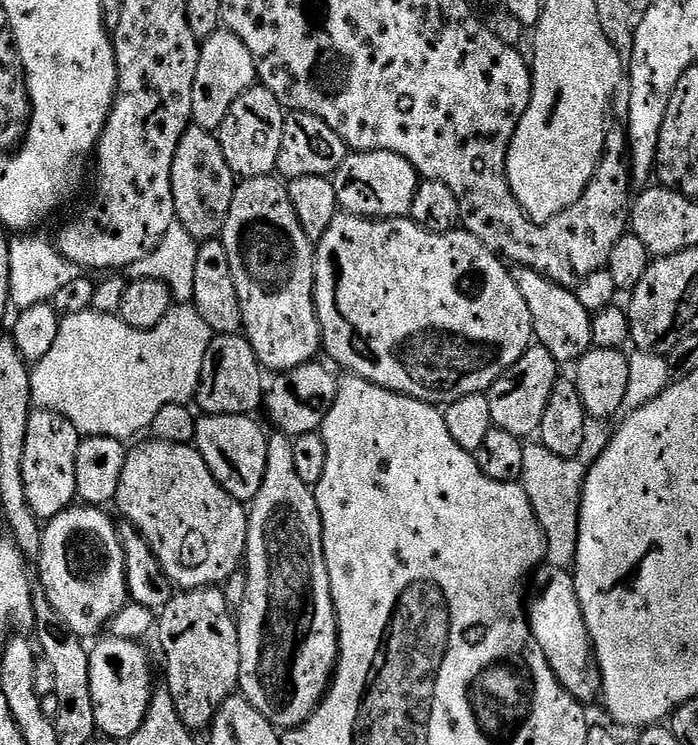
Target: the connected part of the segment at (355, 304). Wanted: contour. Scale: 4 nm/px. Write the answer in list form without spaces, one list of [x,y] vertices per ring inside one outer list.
[[[337,214],[334,222],[330,222],[330,230],[322,234],[315,249],[314,302],[320,323],[322,348],[325,353],[329,352],[332,355],[331,363],[341,364],[345,373],[361,376],[386,390],[401,392],[427,404],[447,406],[453,404],[458,398],[487,393],[494,381],[506,370],[510,370],[510,366],[514,366],[514,362],[518,362],[518,358],[522,358],[522,354],[526,354],[526,350],[534,343],[530,309],[526,306],[518,286],[514,286],[509,265],[482,242],[478,242],[474,234],[463,230],[431,232],[418,226],[410,218],[373,220],[362,216]]]

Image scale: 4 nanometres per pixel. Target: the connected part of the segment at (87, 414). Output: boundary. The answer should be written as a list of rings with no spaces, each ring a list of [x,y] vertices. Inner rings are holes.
[[[180,306],[172,307],[166,314],[166,318],[162,318],[162,322],[158,322],[158,326],[154,326],[150,330],[138,330],[126,326],[126,322],[122,322],[119,315],[107,316],[101,312],[91,310],[82,314],[70,314],[61,319],[58,338],[54,338],[54,346],[50,346],[46,358],[39,360],[31,369],[32,403],[36,408],[45,408],[51,412],[62,414],[84,436],[109,436],[115,440],[131,441],[131,436],[138,435],[143,428],[144,431],[151,429],[154,414],[158,414],[158,410],[162,410],[162,406],[188,404],[195,397],[198,378],[202,370],[202,358],[206,358],[206,350],[210,346],[213,335],[210,326],[206,326],[206,322],[202,322],[202,318],[197,314],[195,308],[191,306],[185,306],[185,308],[180,308]]]

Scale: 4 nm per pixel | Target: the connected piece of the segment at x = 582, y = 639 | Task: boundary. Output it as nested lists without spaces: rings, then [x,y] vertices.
[[[545,562],[532,573],[531,584],[532,597],[527,597],[526,611],[532,637],[538,642],[542,654],[546,654],[560,685],[574,699],[581,702],[597,699],[600,696],[600,674],[592,651],[592,639],[586,630],[586,618],[582,618],[573,573]]]

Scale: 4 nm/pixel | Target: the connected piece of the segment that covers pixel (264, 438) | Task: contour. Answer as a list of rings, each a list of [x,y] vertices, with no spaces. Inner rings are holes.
[[[201,415],[196,421],[193,440],[196,451],[202,454],[215,480],[243,504],[251,503],[256,497],[266,474],[268,436],[252,419],[251,415]]]

